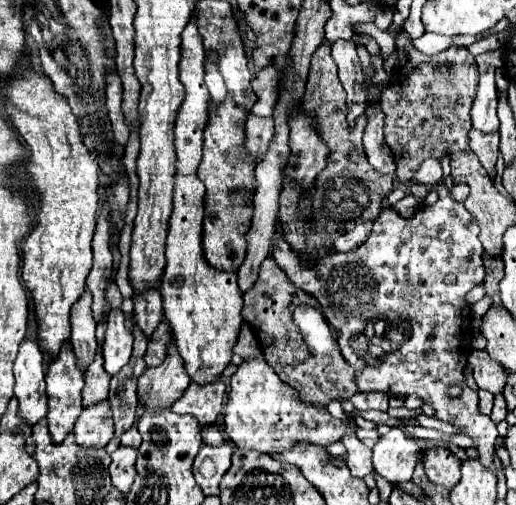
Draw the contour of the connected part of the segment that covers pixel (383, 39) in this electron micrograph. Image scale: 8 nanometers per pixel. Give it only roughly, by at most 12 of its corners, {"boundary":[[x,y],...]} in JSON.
{"boundary":[[373,22],[357,26],[377,40],[383,60],[395,52],[395,36],[379,30]]}

